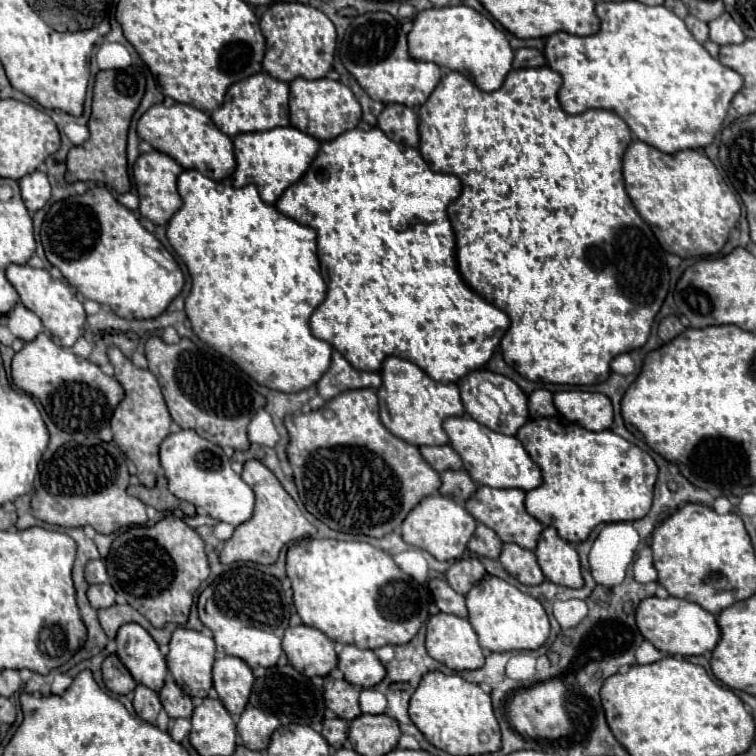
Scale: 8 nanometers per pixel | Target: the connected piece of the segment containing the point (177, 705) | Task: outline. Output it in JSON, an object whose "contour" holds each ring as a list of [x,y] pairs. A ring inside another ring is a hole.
{"contour":[[[168,679],[166,685],[162,687],[160,701],[162,701],[162,707],[166,709],[166,713],[172,719],[178,719],[178,717],[186,717],[188,719],[192,715],[192,711],[194,711],[192,699],[172,679]]]}

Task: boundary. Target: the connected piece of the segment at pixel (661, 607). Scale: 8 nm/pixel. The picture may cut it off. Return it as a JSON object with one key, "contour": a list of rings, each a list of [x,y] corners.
{"contour":[[[678,597],[644,599],[636,609],[636,625],[646,641],[650,641],[656,649],[668,655],[682,655],[682,657],[704,655],[708,651],[714,651],[714,647],[720,641],[720,627],[716,617],[704,611],[698,603]]]}

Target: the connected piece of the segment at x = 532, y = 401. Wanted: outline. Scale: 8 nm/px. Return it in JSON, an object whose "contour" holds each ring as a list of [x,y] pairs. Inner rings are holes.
{"contour":[[[536,389],[528,397],[528,411],[530,411],[530,419],[558,415],[558,411],[556,411],[556,407],[552,403],[552,393],[548,389]]]}

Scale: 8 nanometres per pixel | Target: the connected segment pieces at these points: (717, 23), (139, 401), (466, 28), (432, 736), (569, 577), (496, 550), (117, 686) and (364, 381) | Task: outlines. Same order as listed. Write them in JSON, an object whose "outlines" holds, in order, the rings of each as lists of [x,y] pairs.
{"outlines":[[[[722,13],[718,19],[710,21],[708,25],[710,25],[710,41],[714,41],[718,45],[742,43],[746,39],[742,29],[738,27],[738,23],[728,13]]],[[[118,347],[108,349],[108,359],[114,365],[114,377],[120,381],[120,385],[126,391],[126,397],[122,403],[116,407],[110,427],[114,433],[114,441],[118,447],[124,451],[124,455],[136,465],[136,475],[144,487],[154,487],[156,483],[156,471],[160,469],[160,459],[158,459],[158,447],[166,435],[170,435],[170,423],[172,417],[168,413],[166,401],[162,397],[160,385],[156,377],[148,369],[138,369],[134,363],[124,357],[124,353]]],[[[466,5],[420,11],[414,19],[412,31],[408,33],[408,49],[418,61],[432,61],[440,67],[462,73],[482,91],[496,91],[504,83],[514,59],[514,51],[504,31],[498,29],[488,17]]],[[[426,673],[410,699],[410,719],[434,747],[450,755],[484,755],[502,747],[502,733],[490,695],[458,675]]],[[[546,527],[542,531],[534,553],[548,581],[574,589],[580,589],[584,585],[576,549],[568,541],[560,539],[554,527]]],[[[478,525],[470,543],[468,543],[468,549],[476,555],[482,555],[482,557],[490,557],[490,559],[498,559],[500,557],[500,551],[502,551],[502,541],[500,537],[486,525]]],[[[108,655],[102,663],[102,677],[110,691],[118,695],[128,695],[134,691],[136,681],[132,679],[130,671],[124,667],[124,663],[118,659],[118,655]]],[[[338,351],[332,353],[330,369],[316,383],[318,395],[324,397],[326,401],[350,389],[362,389],[362,387],[378,389],[380,385],[382,385],[380,373],[366,373],[366,371],[354,369]]]]}

